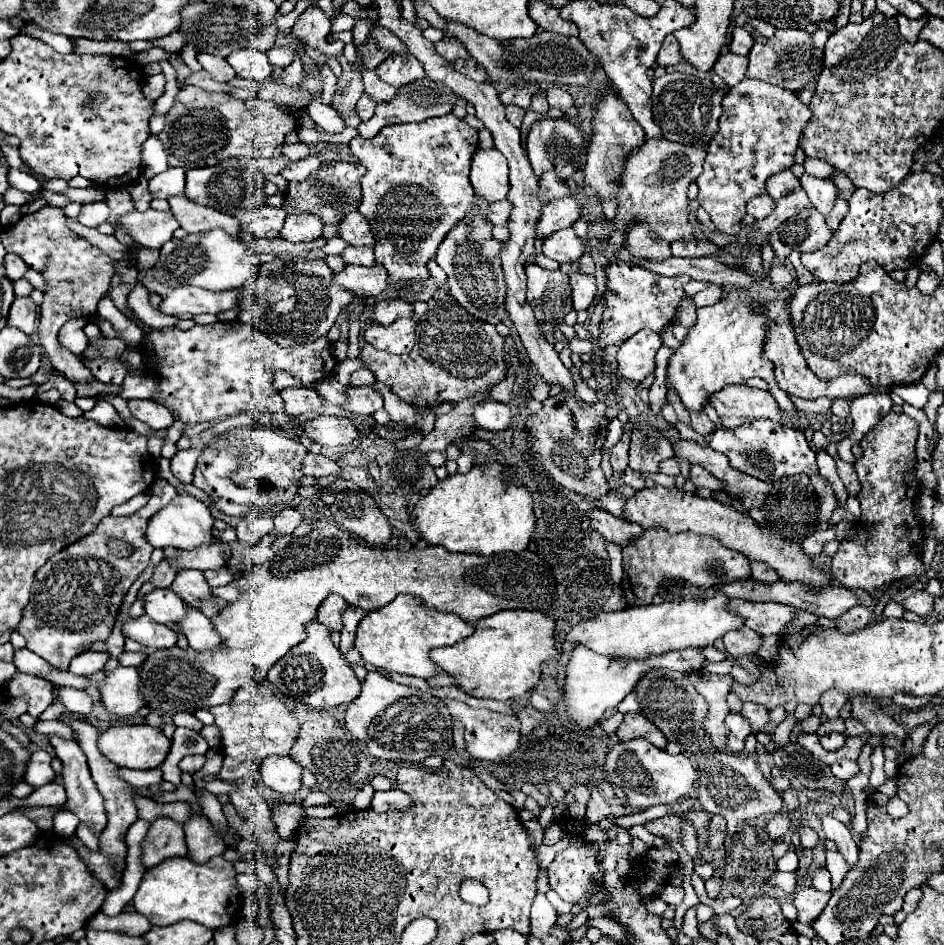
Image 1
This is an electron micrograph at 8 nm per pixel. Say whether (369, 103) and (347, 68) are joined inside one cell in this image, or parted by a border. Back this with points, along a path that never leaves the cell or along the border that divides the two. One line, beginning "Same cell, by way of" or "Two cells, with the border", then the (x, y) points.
Two cells, with the border (361, 122), (361, 119), (360, 117), (358, 117), (355, 108), (358, 99), (360, 99), (362, 93), (364, 93)

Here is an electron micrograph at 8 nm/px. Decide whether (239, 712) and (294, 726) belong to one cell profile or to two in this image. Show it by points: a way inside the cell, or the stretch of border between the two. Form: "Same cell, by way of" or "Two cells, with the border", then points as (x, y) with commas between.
Same cell, by way of (256, 711)

